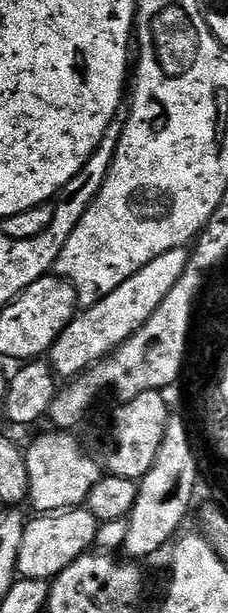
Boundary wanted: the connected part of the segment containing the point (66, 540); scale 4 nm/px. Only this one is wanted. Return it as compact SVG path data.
M88 508L63 509L59 513L42 513L34 516L34 518L34 521L32 518L26 524L25 530L23 531L23 543L19 543L17 571L21 577L49 581L60 575L72 561L79 559L83 554L90 552L94 548L99 522L95 519L95 515L89 513Z

